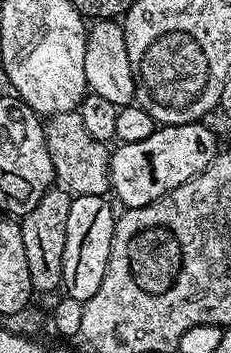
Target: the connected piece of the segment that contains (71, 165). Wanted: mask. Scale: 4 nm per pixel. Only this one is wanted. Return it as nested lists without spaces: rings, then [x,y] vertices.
[[[79,110],[49,116],[44,129],[57,182],[73,196],[106,195],[110,191],[111,152],[107,144],[89,137]]]

